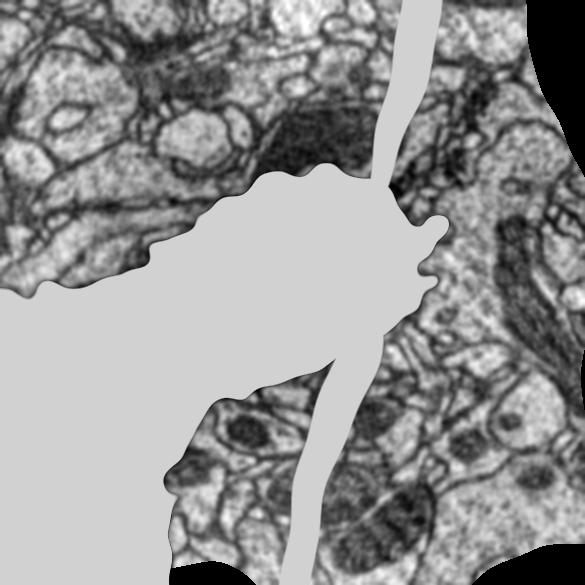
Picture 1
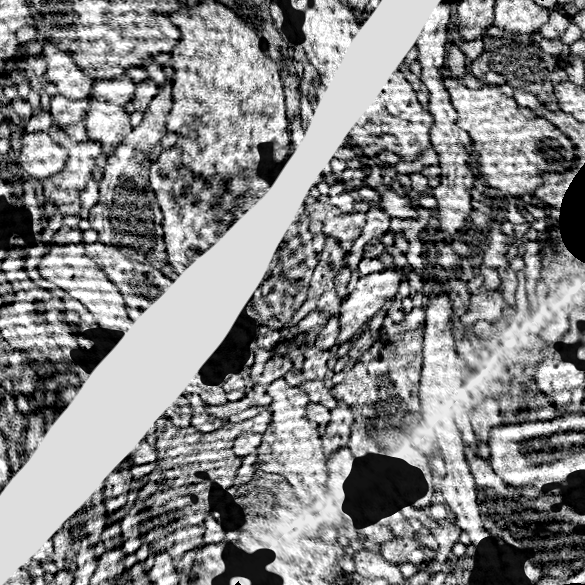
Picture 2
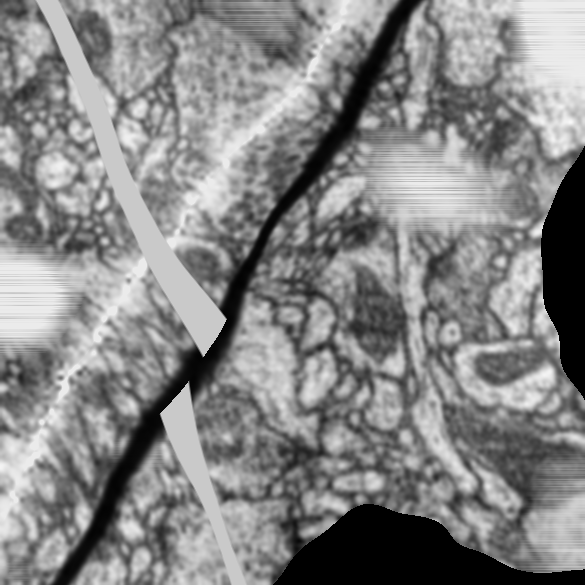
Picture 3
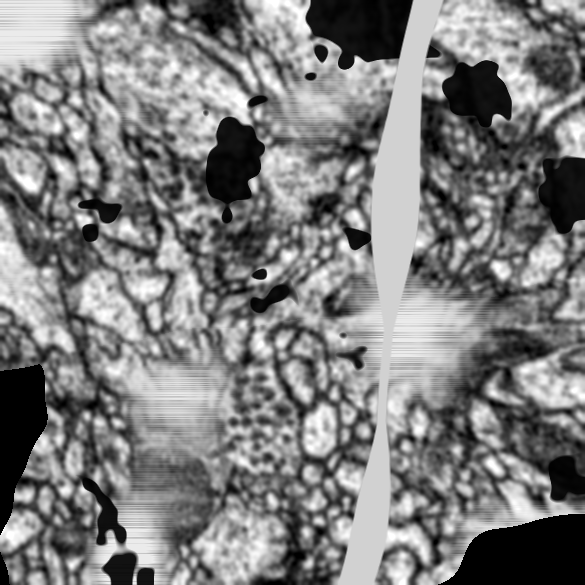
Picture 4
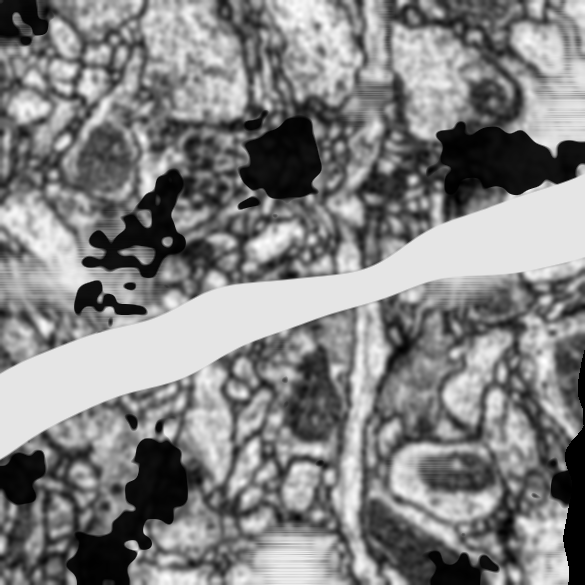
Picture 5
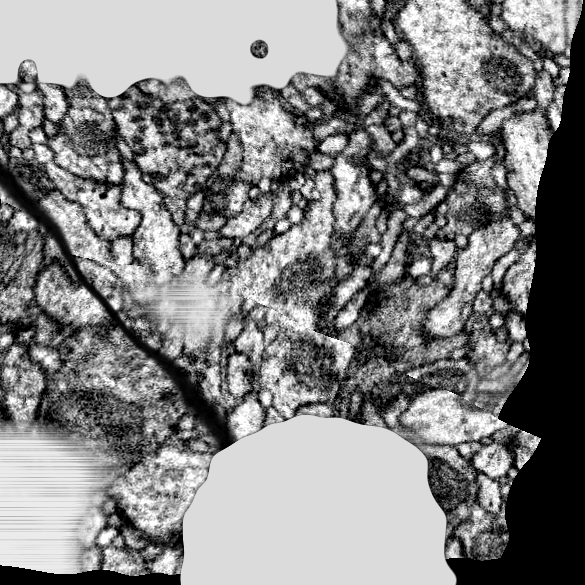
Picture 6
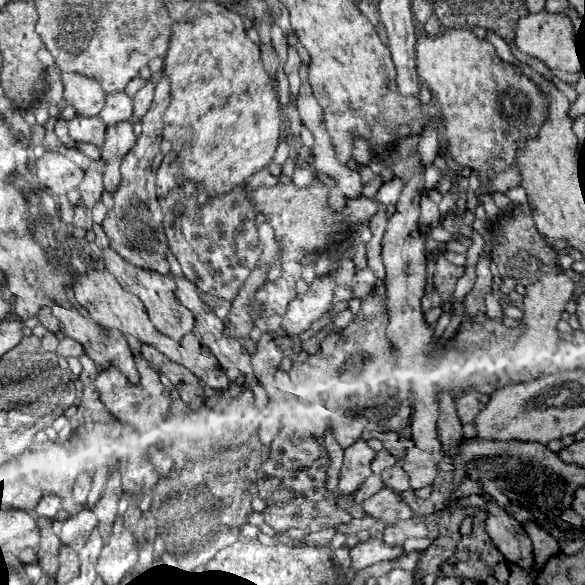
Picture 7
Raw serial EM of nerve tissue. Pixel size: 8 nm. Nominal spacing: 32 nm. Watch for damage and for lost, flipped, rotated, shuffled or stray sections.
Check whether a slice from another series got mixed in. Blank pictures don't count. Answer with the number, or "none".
1

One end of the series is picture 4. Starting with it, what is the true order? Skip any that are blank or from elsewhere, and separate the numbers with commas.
4, 6, 7, 5, 2, 3

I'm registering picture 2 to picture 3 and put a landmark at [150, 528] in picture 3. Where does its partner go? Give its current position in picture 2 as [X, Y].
[183, 567]

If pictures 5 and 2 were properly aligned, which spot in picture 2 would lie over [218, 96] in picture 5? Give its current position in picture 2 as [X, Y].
[252, 144]

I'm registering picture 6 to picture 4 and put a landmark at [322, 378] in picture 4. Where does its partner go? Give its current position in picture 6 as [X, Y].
[255, 382]

